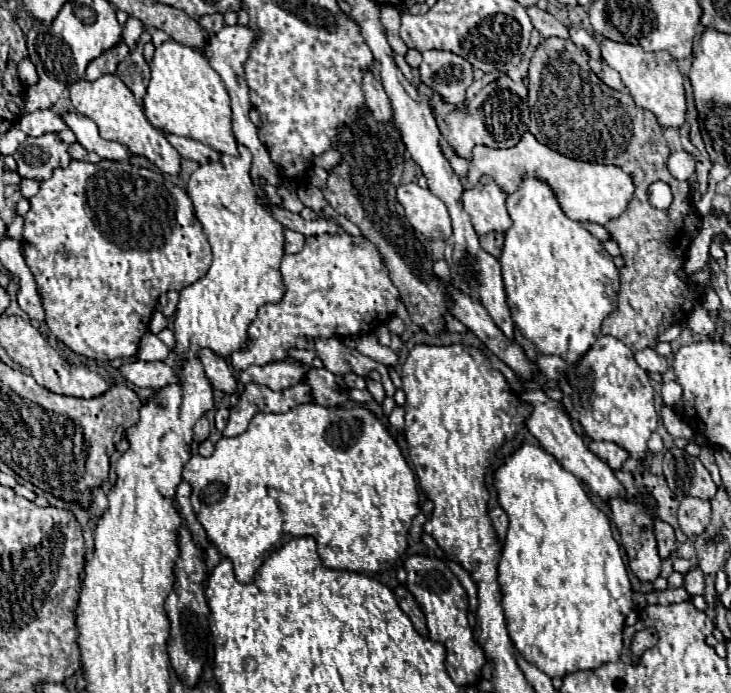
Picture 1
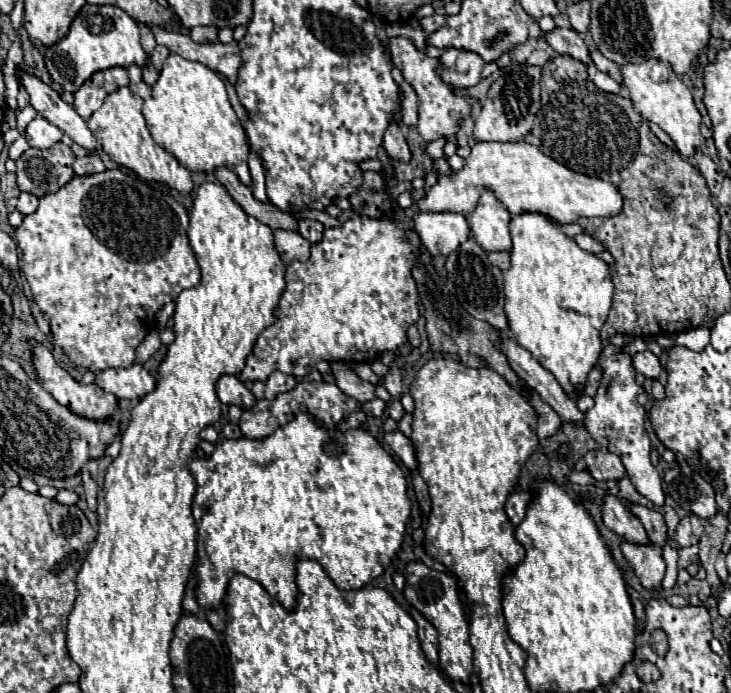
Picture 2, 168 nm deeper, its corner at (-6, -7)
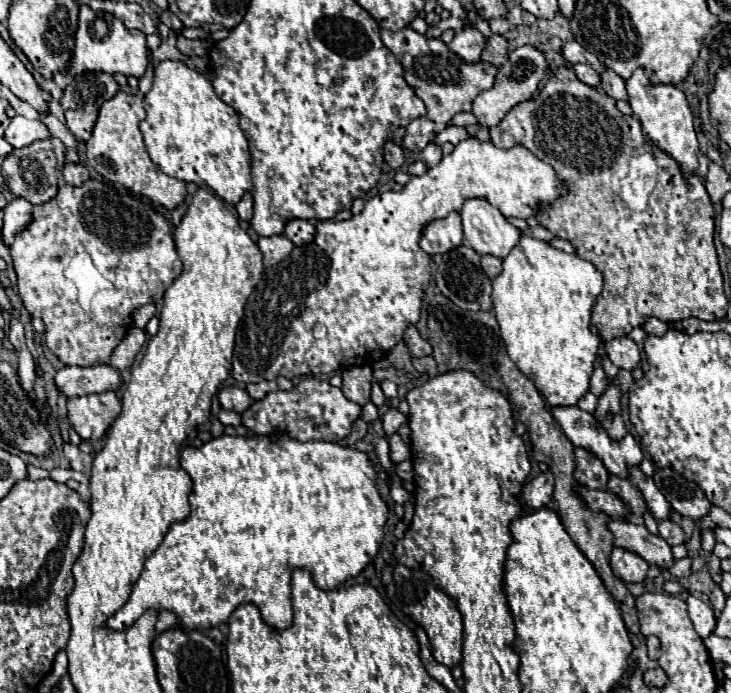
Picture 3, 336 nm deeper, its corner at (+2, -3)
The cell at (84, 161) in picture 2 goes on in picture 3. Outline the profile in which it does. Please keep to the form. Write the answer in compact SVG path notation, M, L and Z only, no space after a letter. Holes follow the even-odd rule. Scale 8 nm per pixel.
M77 163L77 165L65 165L63 177L65 177L67 185L79 187L79 185L83 185L89 179L89 173L87 173L87 169L81 163Z

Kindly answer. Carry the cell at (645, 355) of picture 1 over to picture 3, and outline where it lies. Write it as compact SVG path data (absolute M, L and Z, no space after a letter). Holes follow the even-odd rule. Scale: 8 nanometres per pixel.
M629 337L611 339L605 343L605 349L607 349L607 357L615 367L627 369L627 371L639 367L641 353L639 353L639 347Z

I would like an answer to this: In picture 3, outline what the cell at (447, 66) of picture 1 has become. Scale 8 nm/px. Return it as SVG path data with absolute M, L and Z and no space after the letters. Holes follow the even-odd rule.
M467 25L467 27L463 27L463 31L459 31L459 35L455 35L455 39L449 43L449 49L455 51L463 61L467 61L467 63L477 63L477 61L481 59L481 51L483 51L485 43L487 43L485 35L483 35L479 29Z

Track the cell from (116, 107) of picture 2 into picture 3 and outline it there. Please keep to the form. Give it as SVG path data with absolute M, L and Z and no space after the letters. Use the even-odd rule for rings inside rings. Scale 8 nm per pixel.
M117 91L117 95L111 101L105 101L99 109L97 123L93 127L91 139L87 145L87 163L103 177L103 181L113 183L119 189L127 189L137 197L149 199L155 205L161 205L165 209L175 209L185 201L185 183L165 175L159 167L153 165L149 159L143 137L139 131L139 123L145 119L143 99L131 93Z

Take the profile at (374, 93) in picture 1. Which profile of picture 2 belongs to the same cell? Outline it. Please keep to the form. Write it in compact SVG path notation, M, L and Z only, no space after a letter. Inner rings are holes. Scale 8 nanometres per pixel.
M393 119L391 125L387 127L385 131L385 137L383 137L383 147L385 151L393 157L393 159L401 159L401 161L409 161L411 153L409 153L409 147L405 143L405 137L403 137L403 131L399 127L399 123Z

